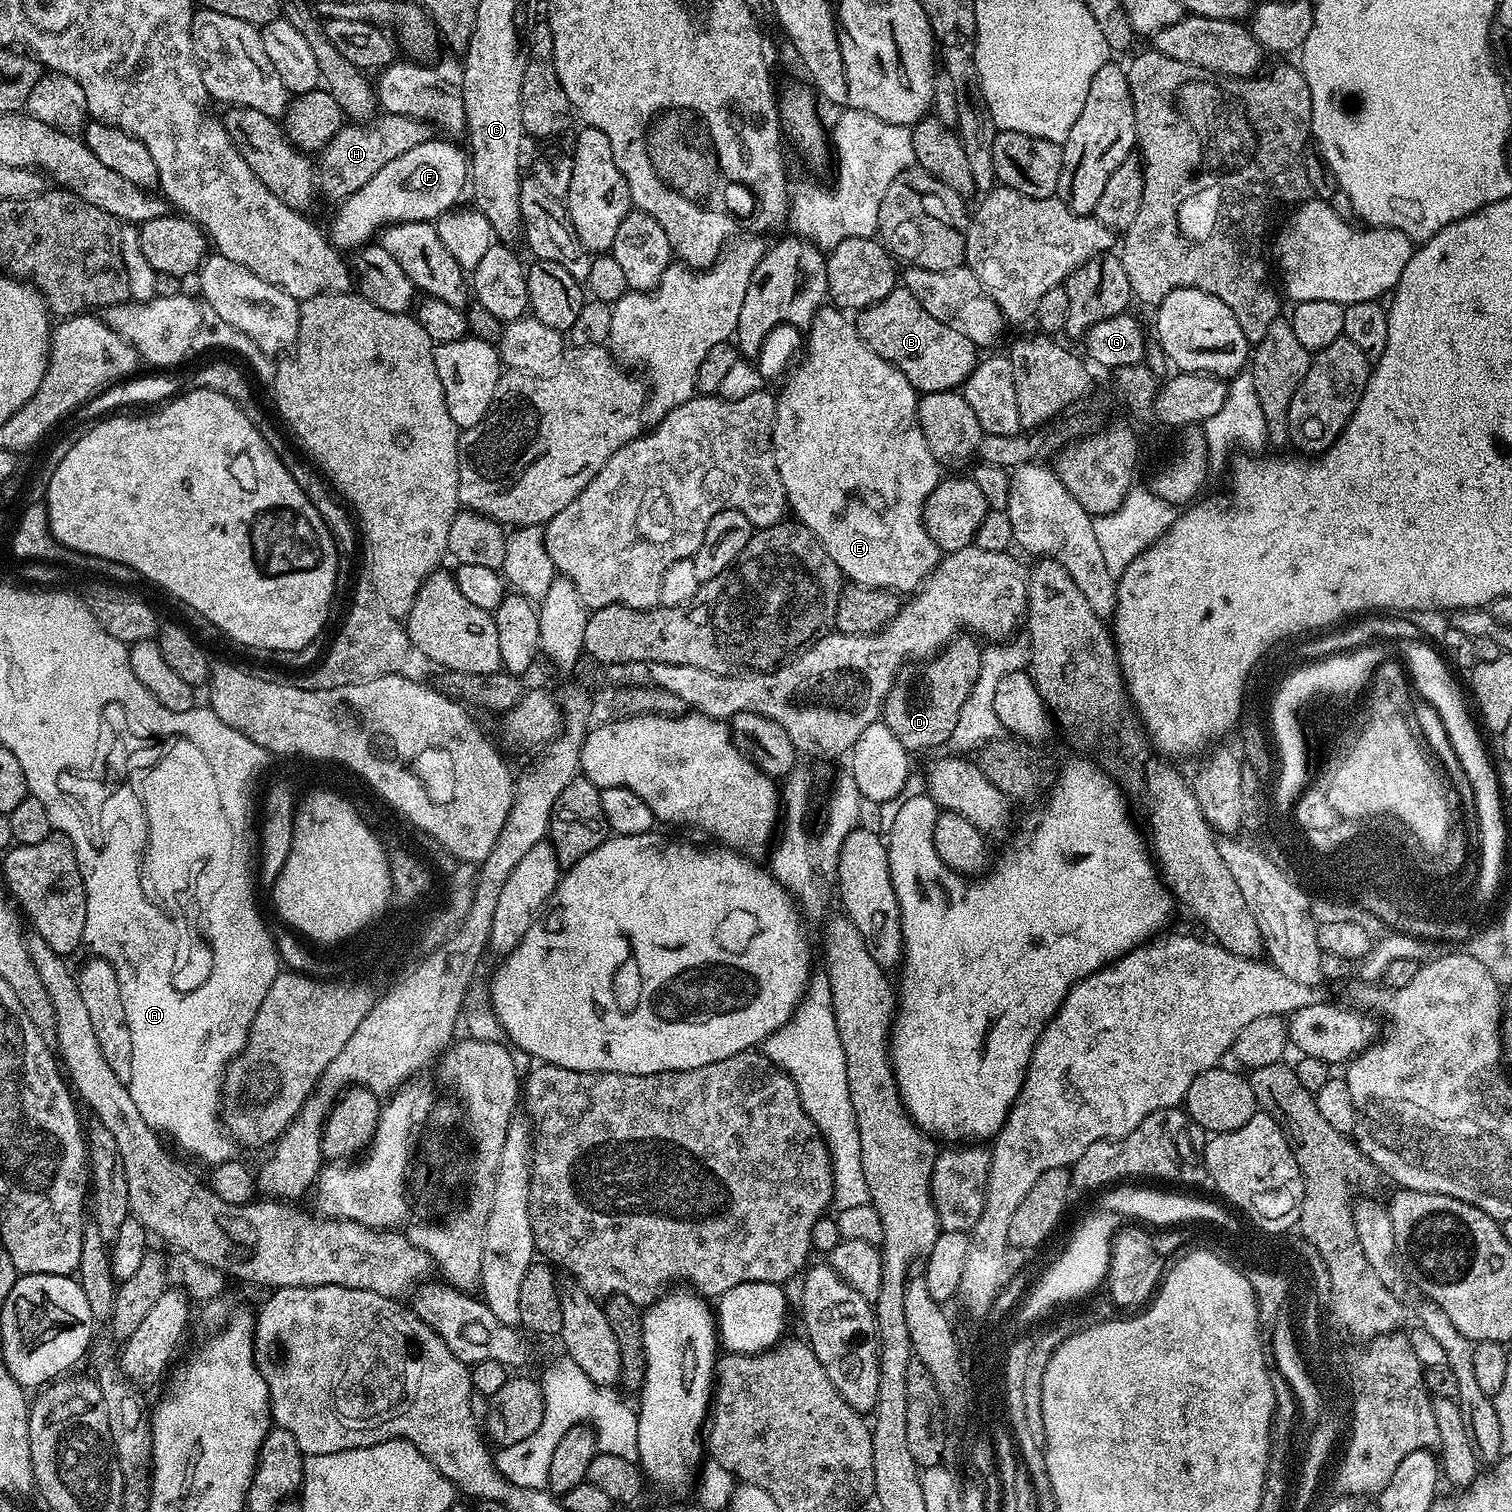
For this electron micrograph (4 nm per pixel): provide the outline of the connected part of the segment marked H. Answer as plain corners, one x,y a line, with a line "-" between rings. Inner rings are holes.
380,114
367,124
345,123
319,153
319,191
325,192
335,202
343,202
347,196
353,196
355,192
362,190
362,186
370,182
370,178
378,174
378,170
382,170
382,166
394,162
394,158
401,154
406,154
406,150
422,146
422,142
433,139
433,136
433,129
425,121
398,114

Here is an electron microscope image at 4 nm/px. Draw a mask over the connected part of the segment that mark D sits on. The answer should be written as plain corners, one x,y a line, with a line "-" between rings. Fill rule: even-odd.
971,635
957,636
951,644
921,663
913,676
901,675
886,694
882,721
909,753
947,745
962,711
962,702
970,698
970,690
974,690
974,682
978,682
982,648
975,642

